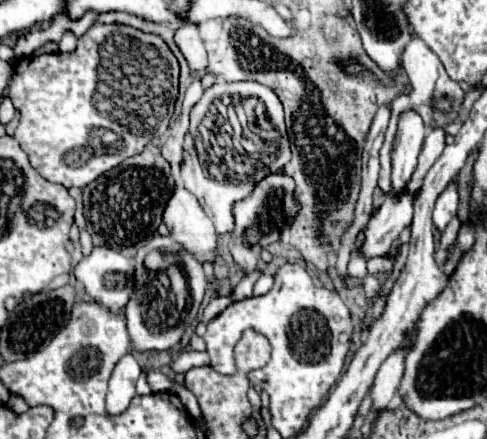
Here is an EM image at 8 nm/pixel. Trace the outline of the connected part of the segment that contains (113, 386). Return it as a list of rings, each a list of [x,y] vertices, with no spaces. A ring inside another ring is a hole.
[[[125,354],[117,364],[109,380],[109,390],[107,390],[107,404],[105,410],[109,416],[121,414],[131,398],[135,396],[135,382],[141,374],[141,366],[131,354]]]

